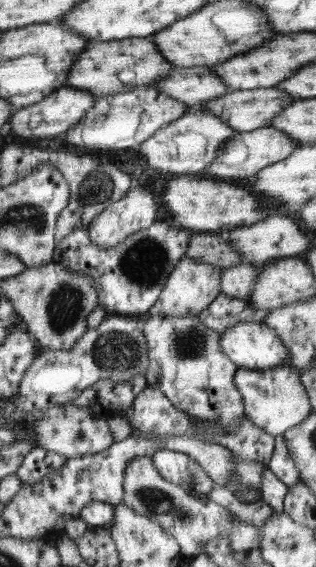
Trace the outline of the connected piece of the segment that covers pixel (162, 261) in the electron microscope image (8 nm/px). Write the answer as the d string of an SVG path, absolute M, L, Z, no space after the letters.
M164 221L156 222L148 229L142 229L134 235L130 235L128 239L124 239L122 243L118 243L116 247L106 249L106 247L96 247L88 237L88 230L76 230L64 237L61 241L56 242L56 250L54 262L60 262L62 265L72 269L74 273L84 273L90 275L94 279L94 289L98 293L100 306L109 313L118 314L141 314L147 313L149 309L158 301L162 294L162 289L174 270L174 266L181 261L186 254L188 242L193 233L172 225L167 226Z

